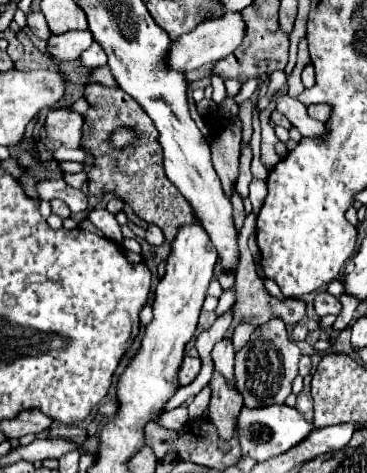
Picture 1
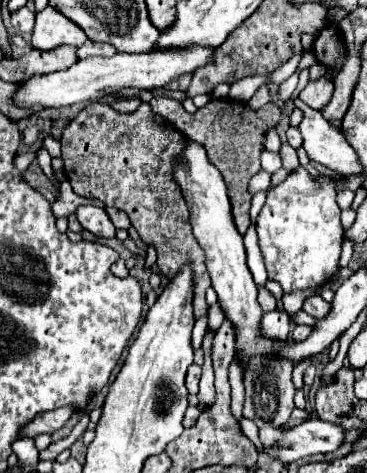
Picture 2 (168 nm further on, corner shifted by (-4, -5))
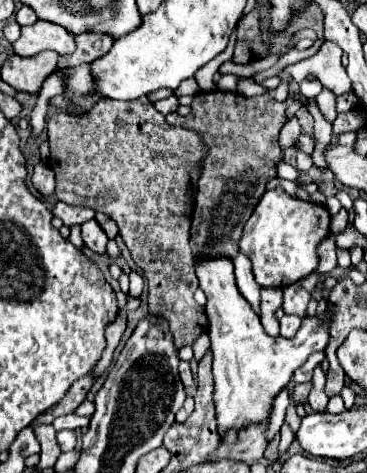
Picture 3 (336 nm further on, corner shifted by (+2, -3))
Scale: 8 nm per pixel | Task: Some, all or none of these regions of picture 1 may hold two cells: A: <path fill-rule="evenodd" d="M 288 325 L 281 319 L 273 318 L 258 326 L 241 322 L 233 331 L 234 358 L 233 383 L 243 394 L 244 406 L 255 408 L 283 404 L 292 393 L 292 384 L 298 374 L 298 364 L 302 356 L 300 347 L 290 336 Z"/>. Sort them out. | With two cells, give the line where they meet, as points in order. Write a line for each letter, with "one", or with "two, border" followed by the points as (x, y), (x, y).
A: two, border (255, 326), (248, 340), (236, 351)

